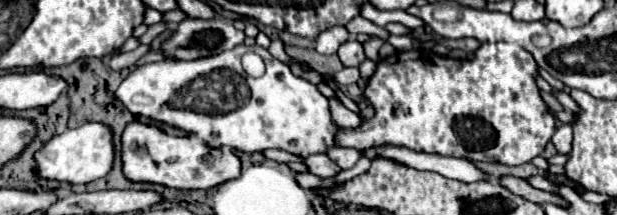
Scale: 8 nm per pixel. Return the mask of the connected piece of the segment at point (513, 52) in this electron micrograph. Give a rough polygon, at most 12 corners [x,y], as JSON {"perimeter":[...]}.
{"perimeter":[[517,44],[377,62],[339,148],[525,164],[555,132]]}

